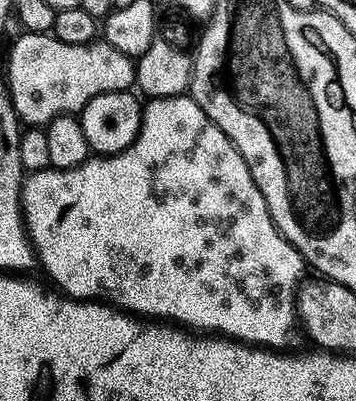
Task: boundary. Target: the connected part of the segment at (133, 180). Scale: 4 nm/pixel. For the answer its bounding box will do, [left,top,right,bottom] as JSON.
[28,93,307,348]

